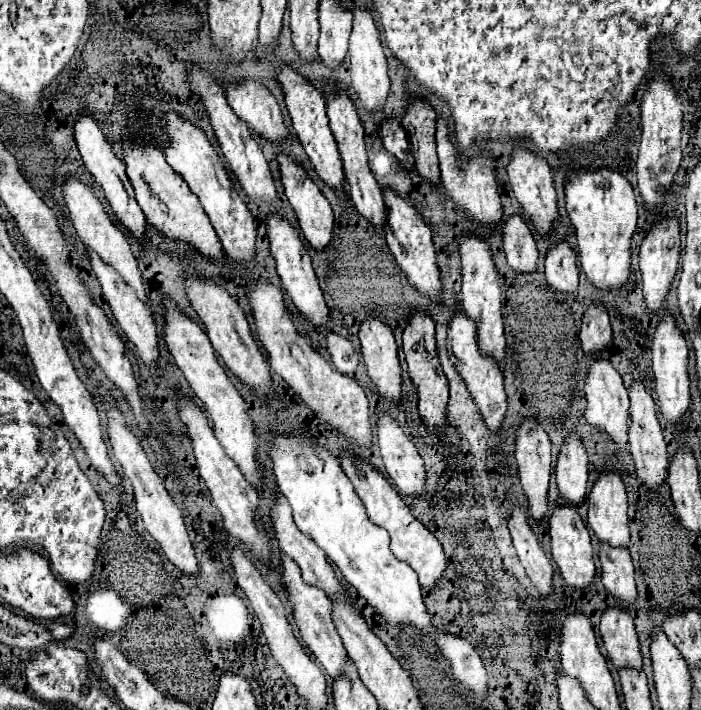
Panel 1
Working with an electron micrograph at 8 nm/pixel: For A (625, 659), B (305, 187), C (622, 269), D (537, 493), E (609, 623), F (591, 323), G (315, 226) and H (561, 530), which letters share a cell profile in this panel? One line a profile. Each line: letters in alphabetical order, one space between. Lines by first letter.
A E
B G
C
D
F
H

